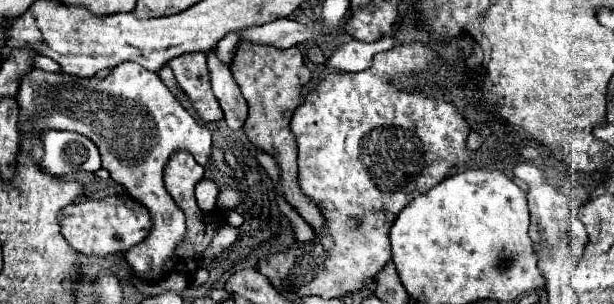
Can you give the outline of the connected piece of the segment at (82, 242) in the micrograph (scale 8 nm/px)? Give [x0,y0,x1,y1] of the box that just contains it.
[61,197,151,255]

